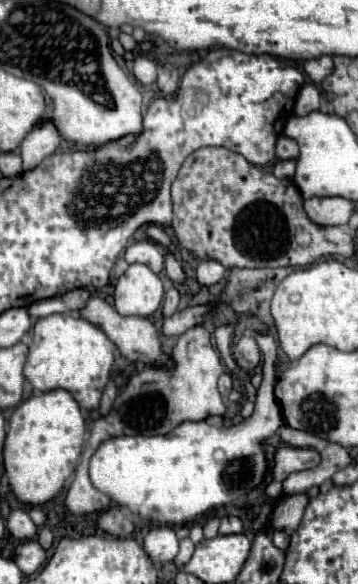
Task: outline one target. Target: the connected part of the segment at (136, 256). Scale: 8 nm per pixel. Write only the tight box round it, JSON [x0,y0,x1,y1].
[124,240,164,272]

